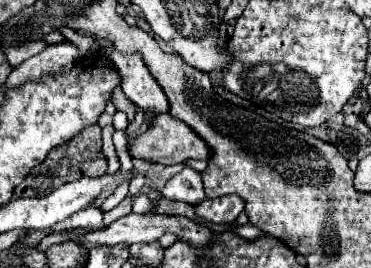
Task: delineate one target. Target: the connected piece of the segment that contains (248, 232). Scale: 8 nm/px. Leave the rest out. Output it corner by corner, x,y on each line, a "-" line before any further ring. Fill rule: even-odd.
246,223
246,225
242,225
242,227
236,227
236,233
238,233
240,237
244,237
244,239
250,239
250,241
254,241
254,239
258,239
258,237
264,237
264,233
262,233
258,227
250,225
250,223

